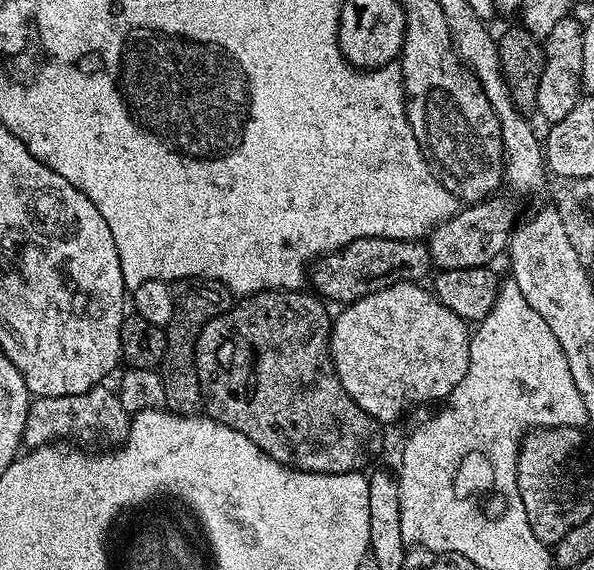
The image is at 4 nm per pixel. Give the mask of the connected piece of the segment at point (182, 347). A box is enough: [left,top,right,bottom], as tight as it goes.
[159,278,235,416]

